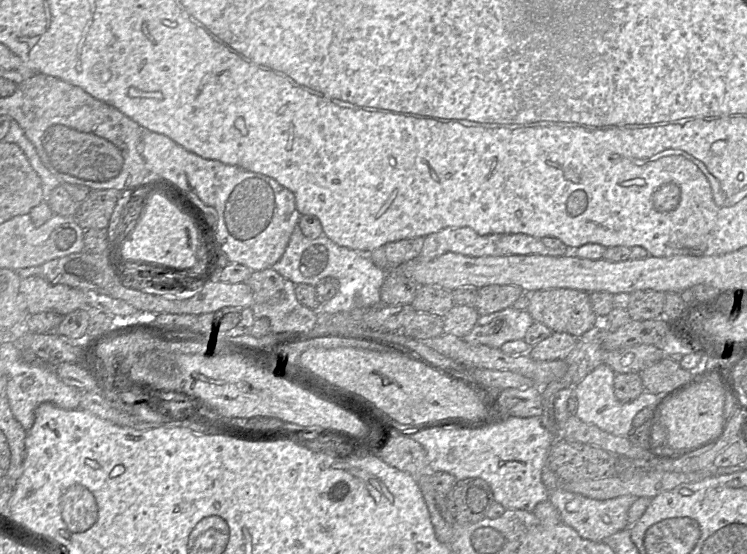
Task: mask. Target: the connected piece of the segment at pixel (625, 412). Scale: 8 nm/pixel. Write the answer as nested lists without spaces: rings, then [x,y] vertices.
[[[601,364],[588,374],[580,383],[575,385],[576,397],[578,399],[578,408],[575,415],[582,421],[595,425],[610,434],[616,436],[628,436],[633,429],[633,420],[635,416],[646,407],[656,407],[664,399],[666,392],[659,395],[644,391],[637,399],[630,402],[623,402],[617,398],[614,391],[614,381],[616,376],[617,374],[613,368],[606,364]]]

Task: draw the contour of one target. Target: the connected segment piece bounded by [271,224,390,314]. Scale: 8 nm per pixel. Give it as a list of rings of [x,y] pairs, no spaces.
[[[297,224],[290,236],[282,257],[271,267],[295,285],[300,283],[316,286],[322,279],[333,277],[339,283],[337,293],[320,306],[320,312],[336,314],[354,309],[369,309],[381,303],[380,289],[387,277],[387,270],[377,266],[367,253],[340,246],[322,234],[316,239],[303,235]]]

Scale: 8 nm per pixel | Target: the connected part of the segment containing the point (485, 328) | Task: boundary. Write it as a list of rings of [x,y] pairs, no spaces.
[[[511,306],[481,315],[473,329],[463,339],[473,345],[501,348],[508,341],[524,339],[534,322],[527,309],[519,310]]]

